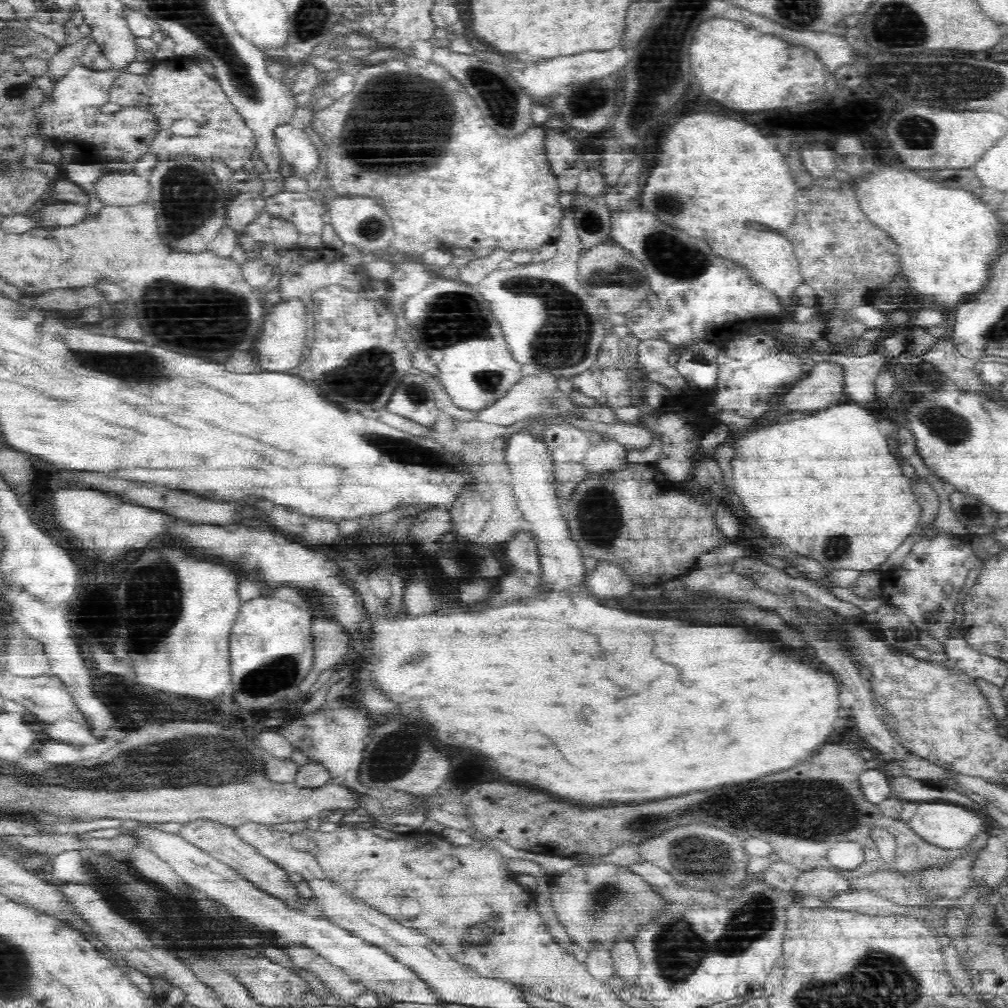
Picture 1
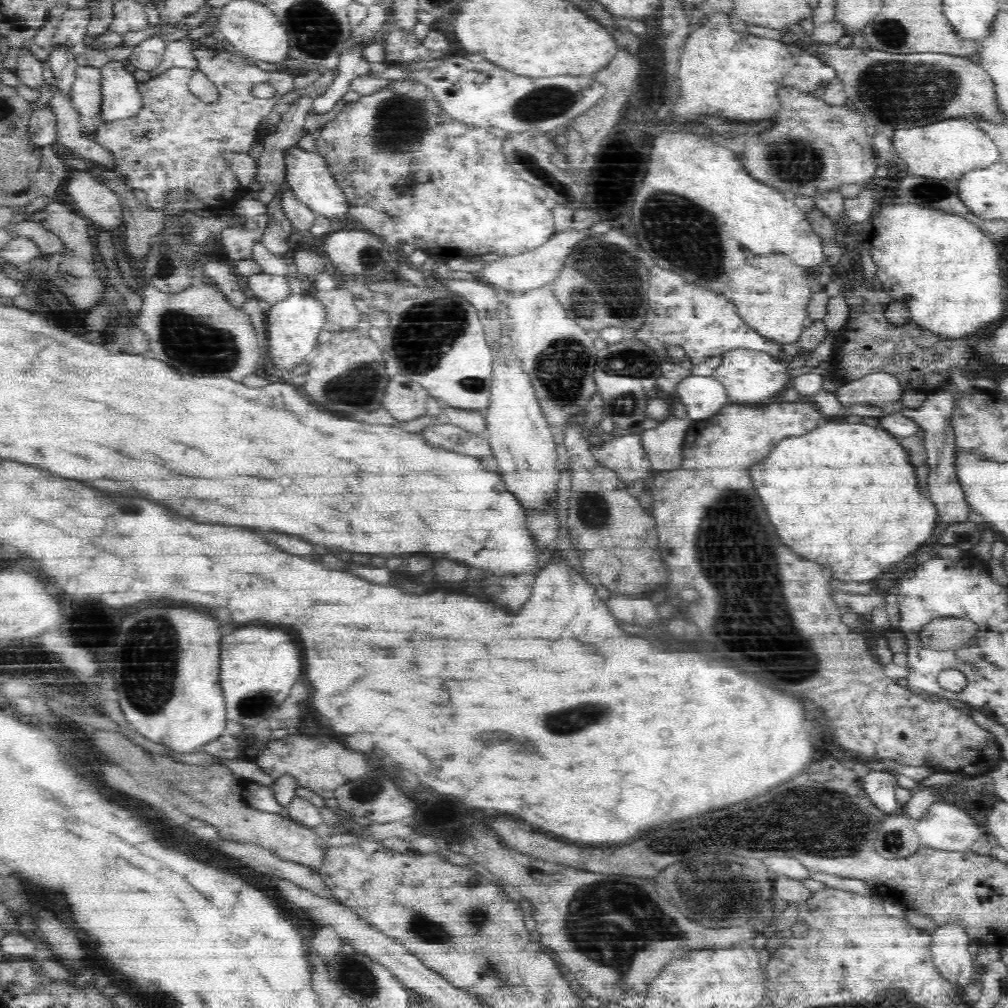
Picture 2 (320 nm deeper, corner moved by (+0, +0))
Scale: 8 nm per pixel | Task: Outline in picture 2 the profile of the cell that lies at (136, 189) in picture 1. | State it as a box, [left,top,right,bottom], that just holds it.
[67,172,123,230]

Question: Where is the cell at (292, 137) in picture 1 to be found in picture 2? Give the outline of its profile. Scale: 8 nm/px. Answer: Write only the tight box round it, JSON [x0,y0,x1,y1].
[285,145,350,225]

